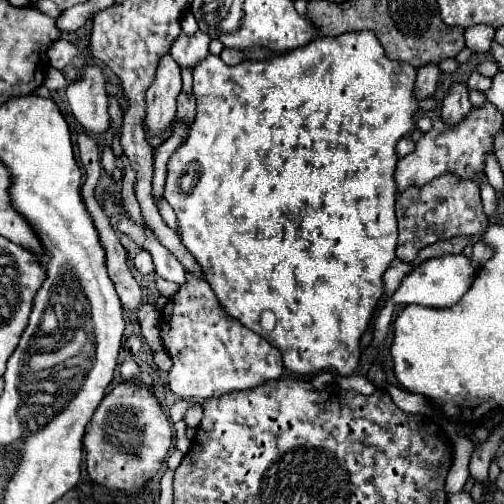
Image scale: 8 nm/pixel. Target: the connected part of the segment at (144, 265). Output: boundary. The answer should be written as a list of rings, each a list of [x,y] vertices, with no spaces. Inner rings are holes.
[[[141,250],[137,253],[137,257],[133,259],[133,263],[135,263],[135,269],[143,274],[149,274],[154,271],[152,257],[150,253],[145,250]]]

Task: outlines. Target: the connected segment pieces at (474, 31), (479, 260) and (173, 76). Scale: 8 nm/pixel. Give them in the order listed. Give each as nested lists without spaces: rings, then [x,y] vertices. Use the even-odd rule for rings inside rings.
[[[481,25],[469,27],[467,33],[465,33],[467,47],[469,47],[473,53],[487,53],[489,47],[491,47],[493,35],[495,35],[493,27],[481,27]]]
[[[481,241],[481,243],[475,243],[475,245],[473,245],[473,255],[471,255],[473,267],[479,269],[479,267],[487,261],[487,257],[491,257],[491,255],[493,255],[493,251],[489,249],[489,245],[485,245],[483,241]]]
[[[165,53],[157,67],[155,79],[147,89],[147,127],[157,135],[175,123],[175,101],[181,91],[181,73],[177,61]]]

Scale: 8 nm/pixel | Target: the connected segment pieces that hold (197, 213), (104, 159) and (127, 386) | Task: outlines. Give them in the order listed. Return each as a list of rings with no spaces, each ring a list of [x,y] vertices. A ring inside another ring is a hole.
[[[357,31],[337,37],[319,37],[305,47],[297,47],[289,53],[271,55],[263,61],[247,61],[237,67],[227,67],[219,57],[209,55],[201,65],[193,67],[193,93],[197,97],[197,115],[191,125],[189,139],[173,153],[167,163],[167,179],[163,197],[175,209],[177,231],[181,243],[197,259],[205,277],[223,307],[225,315],[241,321],[247,329],[265,337],[273,347],[281,351],[283,365],[293,375],[315,375],[325,369],[333,369],[339,375],[353,375],[361,361],[361,335],[365,333],[371,315],[383,297],[383,273],[395,259],[397,245],[397,217],[395,217],[395,145],[401,137],[413,129],[413,115],[419,109],[433,109],[435,99],[419,101],[413,97],[417,69],[399,61],[389,61],[377,41],[375,33]],[[269,309],[275,313],[277,323],[273,331],[263,331],[259,325],[261,313]]]
[[[105,143],[105,147],[103,147],[103,151],[101,151],[101,167],[107,171],[107,173],[113,173],[113,169],[115,169],[115,157],[113,157],[113,153],[111,153],[111,147]]]
[[[119,383],[103,397],[85,429],[83,445],[87,449],[87,473],[97,485],[123,491],[129,497],[139,497],[147,481],[161,469],[171,443],[171,423],[153,393],[135,383]]]

